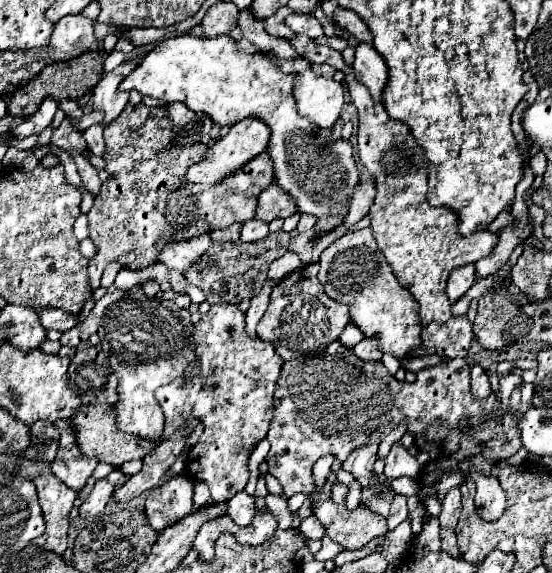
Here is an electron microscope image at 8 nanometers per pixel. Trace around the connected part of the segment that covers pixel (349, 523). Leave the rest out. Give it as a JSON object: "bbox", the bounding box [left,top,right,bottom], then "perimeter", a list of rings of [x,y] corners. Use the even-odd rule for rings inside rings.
{"bbox":[314,474,388,550],"perimeter":[[[330,474],[326,488],[314,500],[314,516],[326,526],[330,538],[346,550],[358,550],[368,544],[372,536],[384,536],[388,528],[382,516],[372,514],[362,506],[348,512],[346,504],[334,504],[330,500],[330,486],[334,480],[336,476]]]}

